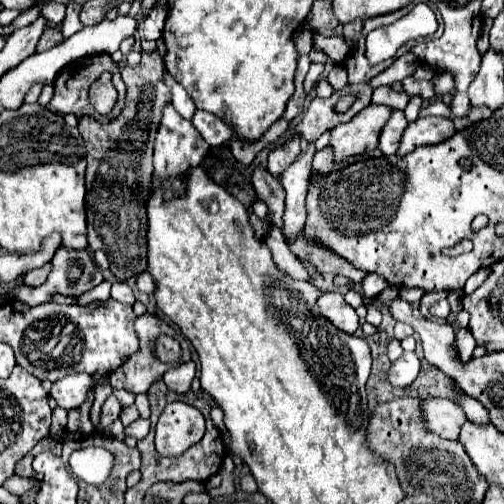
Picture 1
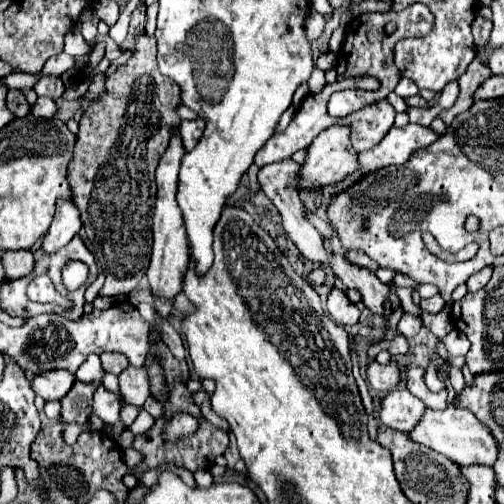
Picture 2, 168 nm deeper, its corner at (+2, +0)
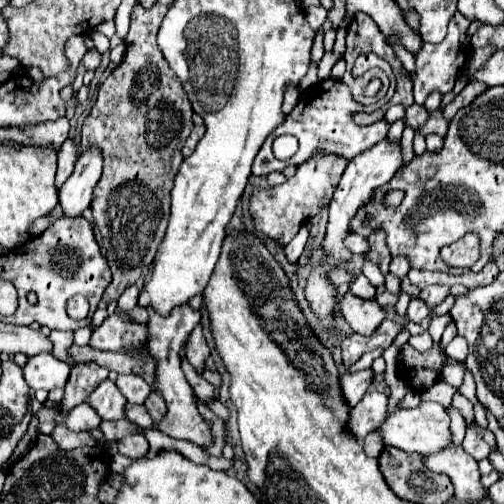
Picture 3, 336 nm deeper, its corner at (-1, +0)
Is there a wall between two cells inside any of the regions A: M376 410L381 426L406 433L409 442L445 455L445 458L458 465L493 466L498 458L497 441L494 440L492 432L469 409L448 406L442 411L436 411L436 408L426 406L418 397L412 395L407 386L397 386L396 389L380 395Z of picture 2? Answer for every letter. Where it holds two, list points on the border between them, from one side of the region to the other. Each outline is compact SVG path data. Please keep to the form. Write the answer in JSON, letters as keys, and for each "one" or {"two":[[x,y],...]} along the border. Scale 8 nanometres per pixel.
{"A":{"two":[[427,406],[417,421],[407,434]]}}

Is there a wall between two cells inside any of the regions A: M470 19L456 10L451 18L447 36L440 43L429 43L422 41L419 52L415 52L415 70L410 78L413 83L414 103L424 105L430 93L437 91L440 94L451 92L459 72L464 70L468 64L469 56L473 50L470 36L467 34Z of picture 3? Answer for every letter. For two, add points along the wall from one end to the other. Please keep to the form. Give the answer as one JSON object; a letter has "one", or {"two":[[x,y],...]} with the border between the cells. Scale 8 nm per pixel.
{"A":"one"}

